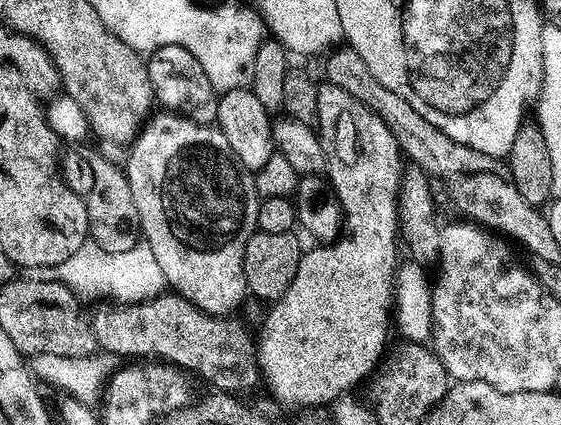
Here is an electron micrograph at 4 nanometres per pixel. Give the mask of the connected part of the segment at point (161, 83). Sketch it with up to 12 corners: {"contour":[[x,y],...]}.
{"contour":[[180,45],[145,60],[155,100],[194,123],[218,118],[219,91]]}

